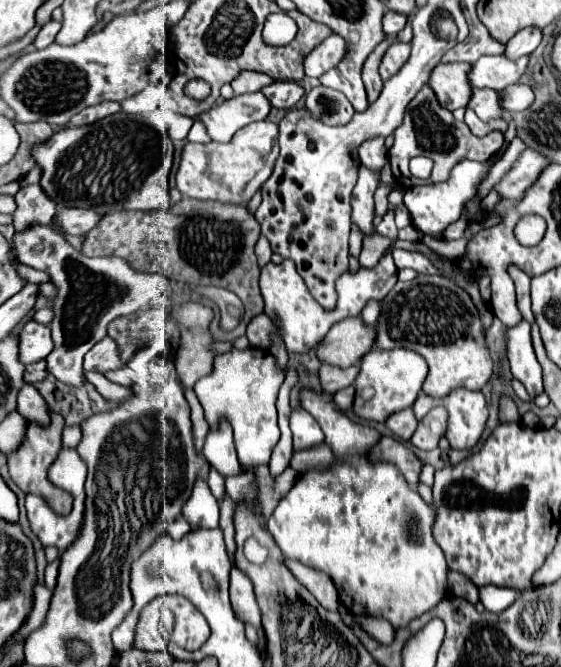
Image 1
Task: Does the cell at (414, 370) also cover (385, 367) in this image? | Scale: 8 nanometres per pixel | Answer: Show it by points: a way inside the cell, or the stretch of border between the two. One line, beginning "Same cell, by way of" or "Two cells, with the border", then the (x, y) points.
Same cell, by way of (397, 367)

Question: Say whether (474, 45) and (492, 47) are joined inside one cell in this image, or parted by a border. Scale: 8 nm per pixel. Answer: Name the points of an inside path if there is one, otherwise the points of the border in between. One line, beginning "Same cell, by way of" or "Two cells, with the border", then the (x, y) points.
Same cell, by way of (483, 46)

